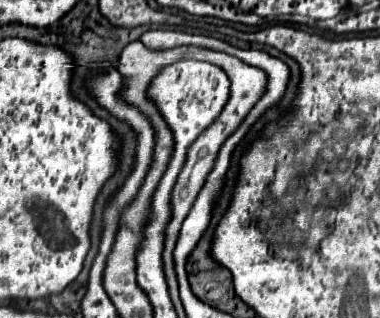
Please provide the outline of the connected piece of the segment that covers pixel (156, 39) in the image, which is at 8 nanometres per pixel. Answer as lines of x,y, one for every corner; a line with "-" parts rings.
149,29
139,37
139,41
149,49
169,49
177,45
197,45
197,43
221,43
221,39
209,35
195,35
173,29

